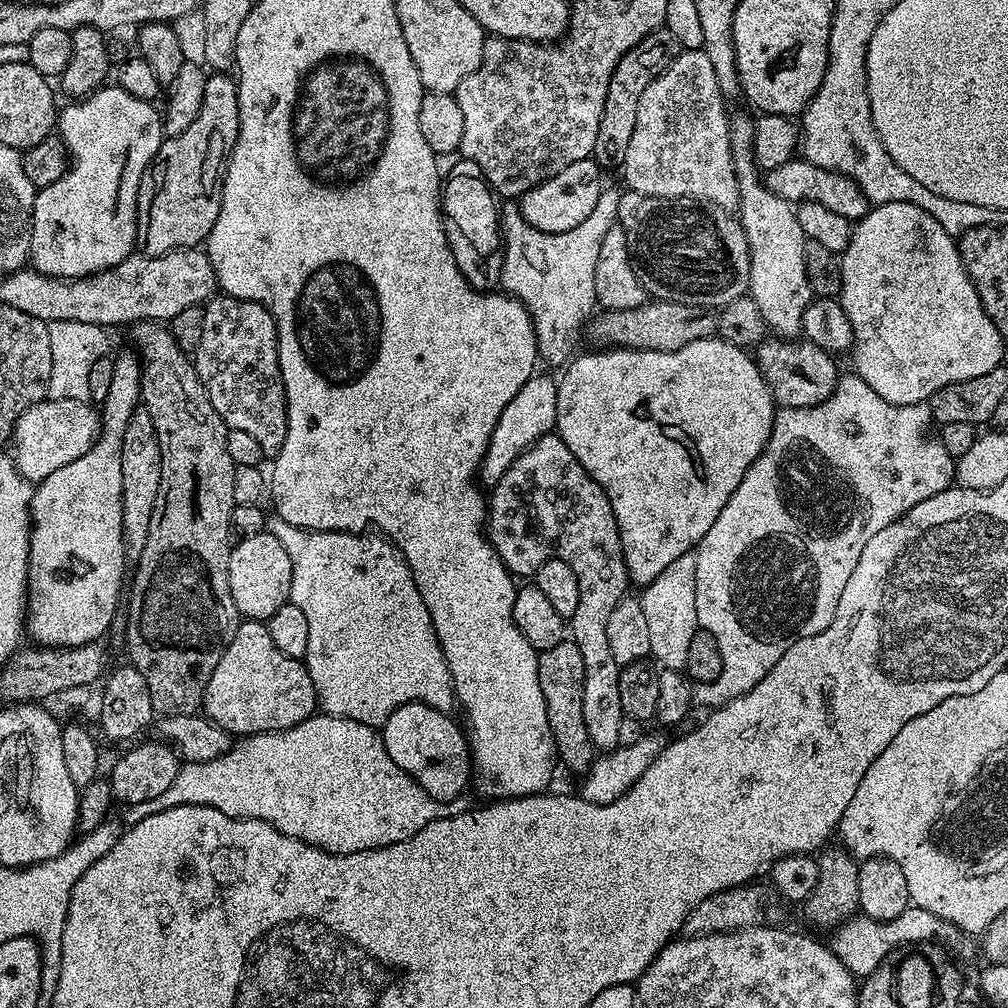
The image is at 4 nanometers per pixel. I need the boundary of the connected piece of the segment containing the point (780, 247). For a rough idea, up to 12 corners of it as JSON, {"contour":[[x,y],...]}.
{"contour":[[755,119],[728,121],[748,290],[777,337],[814,295],[806,237],[754,158]]}

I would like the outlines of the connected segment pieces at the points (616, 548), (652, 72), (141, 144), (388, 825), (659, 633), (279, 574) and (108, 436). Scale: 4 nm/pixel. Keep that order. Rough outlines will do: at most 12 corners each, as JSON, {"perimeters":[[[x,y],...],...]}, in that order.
{"perimeters":[[[559,434],[491,485],[509,570],[544,552],[578,578],[570,636],[597,750],[620,744],[606,626],[629,591],[610,498]],[[661,30],[620,59],[591,154],[623,165],[642,90],[676,61],[679,42]],[[105,86],[58,112],[30,264],[73,280],[138,244],[155,103]],[[345,716],[185,763],[174,806],[261,820],[349,856],[467,812]],[[695,551],[639,597],[651,659],[687,669],[698,630]],[[270,530],[237,539],[230,594],[245,620],[289,603],[292,567]],[[115,357],[100,437],[32,494],[26,632],[103,637],[126,588],[122,434]]]}

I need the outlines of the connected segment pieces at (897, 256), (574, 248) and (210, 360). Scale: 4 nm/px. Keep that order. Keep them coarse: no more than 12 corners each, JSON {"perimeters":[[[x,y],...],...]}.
{"perimeters":[[[922,206],[852,224],[855,375],[922,404],[1001,367],[957,241]],[[621,189],[569,232],[502,208],[503,291],[541,361],[573,359]],[[257,300],[203,305],[196,373],[231,430],[280,451],[278,330]]]}

